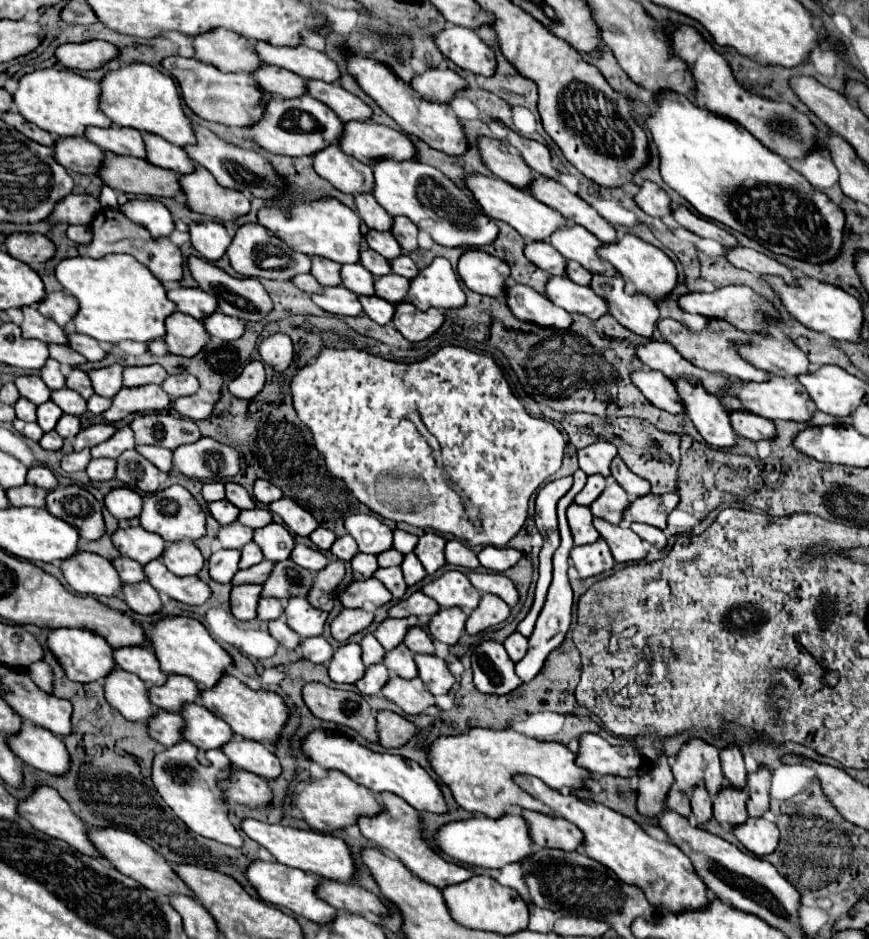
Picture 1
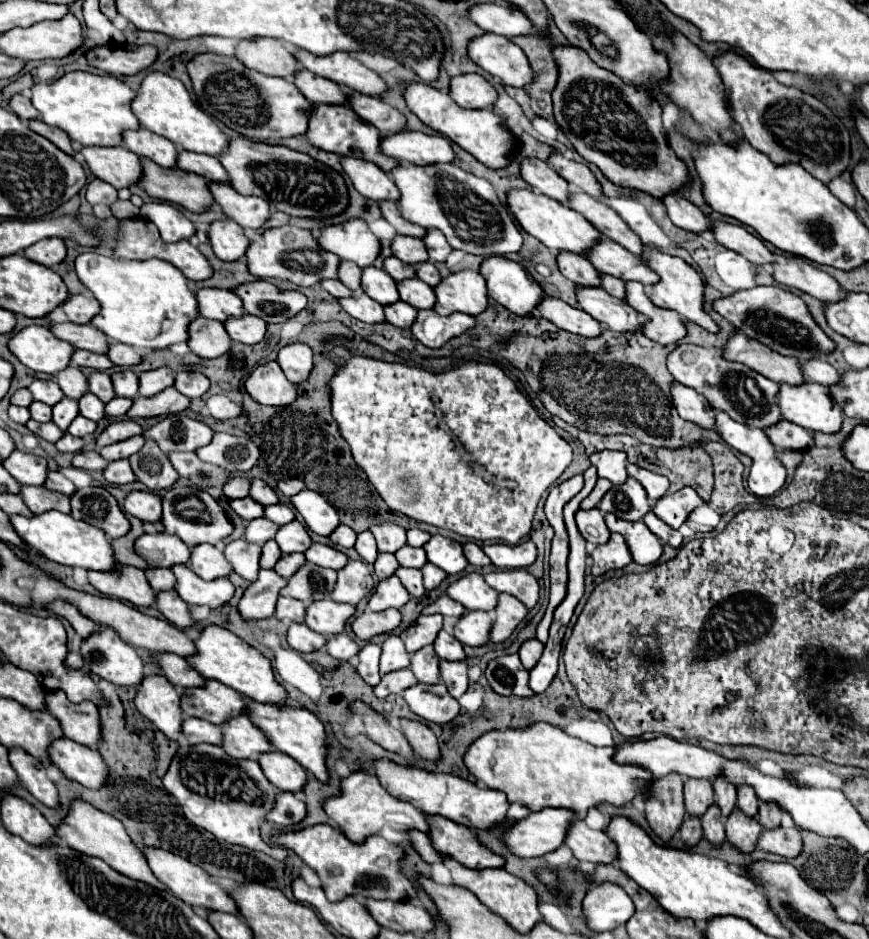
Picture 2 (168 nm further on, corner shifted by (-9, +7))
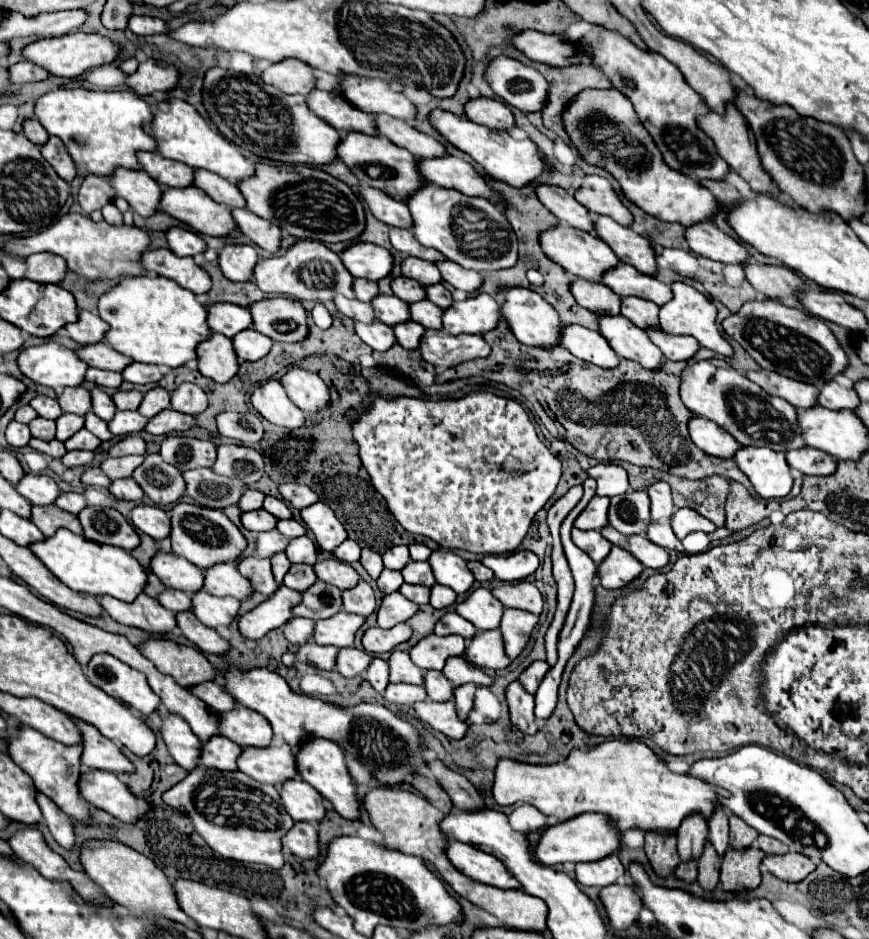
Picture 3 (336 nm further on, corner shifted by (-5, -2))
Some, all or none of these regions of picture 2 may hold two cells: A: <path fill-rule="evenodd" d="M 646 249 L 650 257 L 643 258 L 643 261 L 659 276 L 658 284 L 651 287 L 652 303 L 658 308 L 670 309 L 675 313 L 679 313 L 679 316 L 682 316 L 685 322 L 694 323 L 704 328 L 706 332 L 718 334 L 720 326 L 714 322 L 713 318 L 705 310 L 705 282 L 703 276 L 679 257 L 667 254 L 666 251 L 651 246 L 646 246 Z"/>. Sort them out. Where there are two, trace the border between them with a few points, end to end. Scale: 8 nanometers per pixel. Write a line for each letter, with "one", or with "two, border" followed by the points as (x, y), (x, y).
A: one

